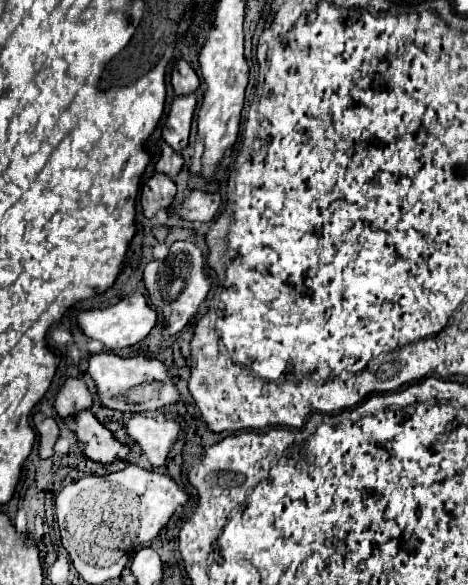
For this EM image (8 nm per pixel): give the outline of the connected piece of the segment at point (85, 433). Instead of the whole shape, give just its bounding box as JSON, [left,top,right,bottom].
[76,410,130,464]

